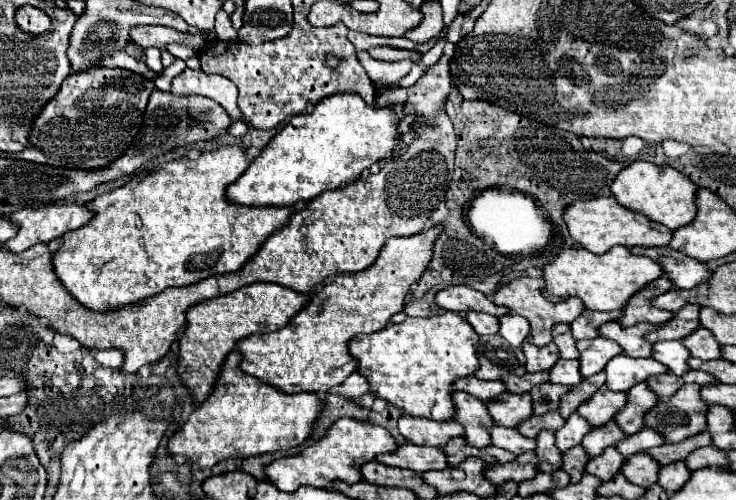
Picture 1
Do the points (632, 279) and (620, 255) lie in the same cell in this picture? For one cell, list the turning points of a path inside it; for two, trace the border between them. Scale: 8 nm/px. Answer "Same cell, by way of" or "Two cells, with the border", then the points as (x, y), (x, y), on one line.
Same cell, by way of (624, 268)

